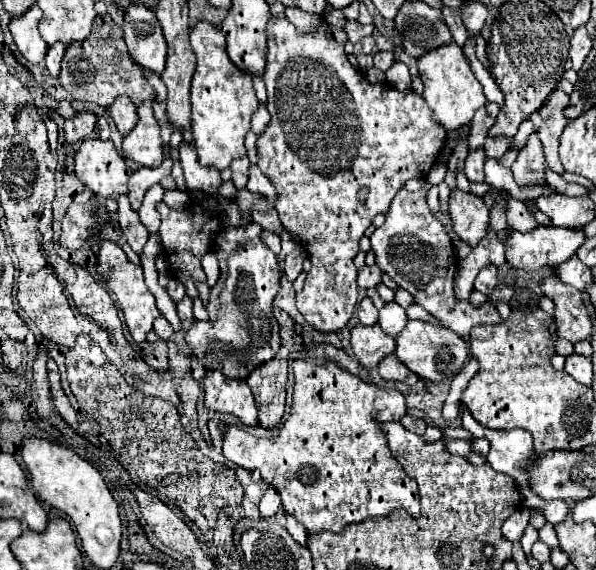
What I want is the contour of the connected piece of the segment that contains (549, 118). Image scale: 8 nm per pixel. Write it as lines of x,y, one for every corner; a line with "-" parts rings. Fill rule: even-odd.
555,89
549,97
549,101
543,105
541,109
541,127
537,131
541,143
543,143
543,151
545,151
545,161
549,165
551,171
563,175
565,167
559,161
559,137
567,125
567,117
565,117
565,109
569,107
569,95
563,89

